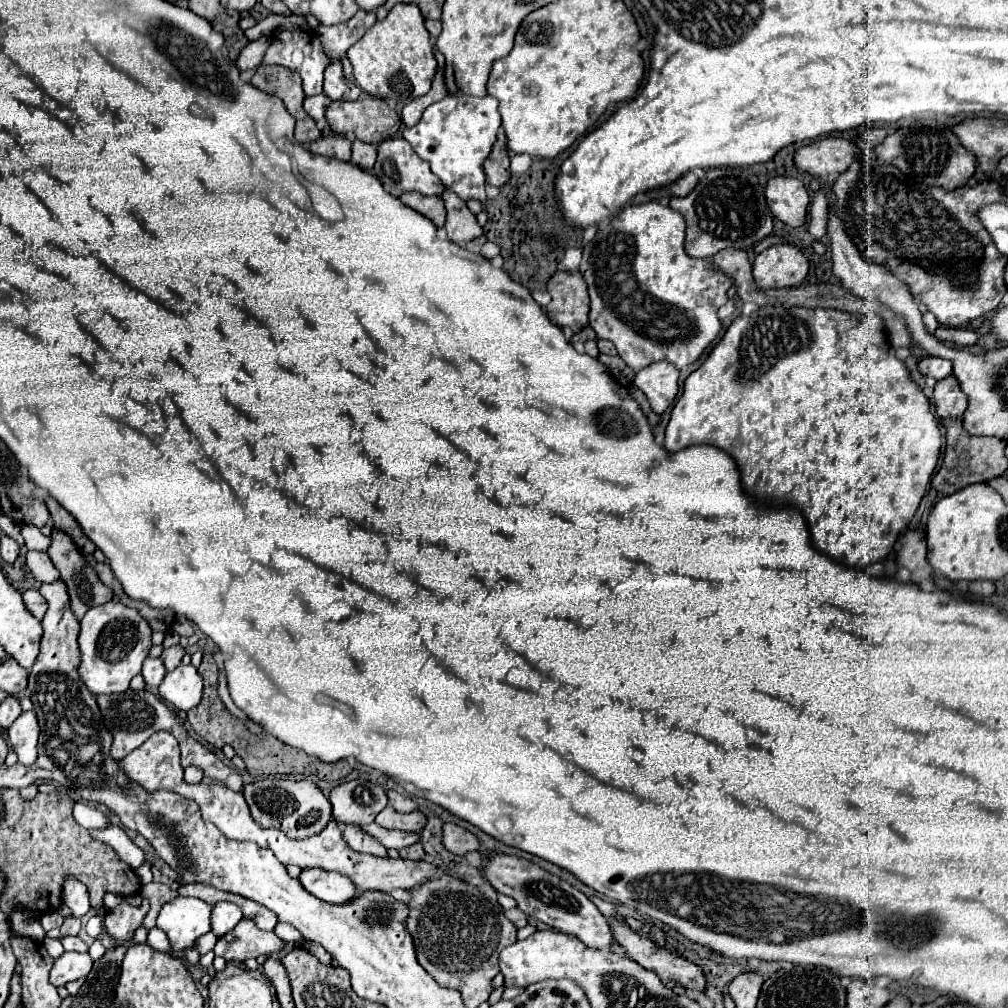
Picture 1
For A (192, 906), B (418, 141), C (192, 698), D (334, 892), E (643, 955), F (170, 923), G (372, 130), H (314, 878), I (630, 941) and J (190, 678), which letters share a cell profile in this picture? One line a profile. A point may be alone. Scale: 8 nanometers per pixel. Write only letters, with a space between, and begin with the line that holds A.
A F
B
C J
D H
E I
G

